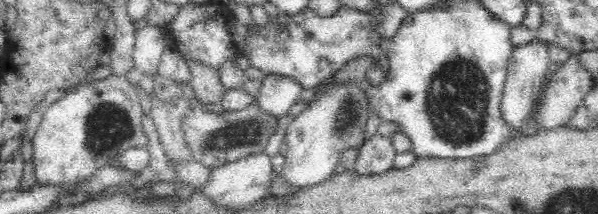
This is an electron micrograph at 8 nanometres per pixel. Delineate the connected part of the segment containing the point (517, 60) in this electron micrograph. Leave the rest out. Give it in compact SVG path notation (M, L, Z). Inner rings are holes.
M535 38L522 44L512 52L508 64L505 92L503 92L503 110L501 111L503 111L508 124L515 127L517 135L524 133L523 128L525 128L530 110L534 102L539 98L540 91L543 90L545 83L549 80L549 64L551 62L549 45Z

